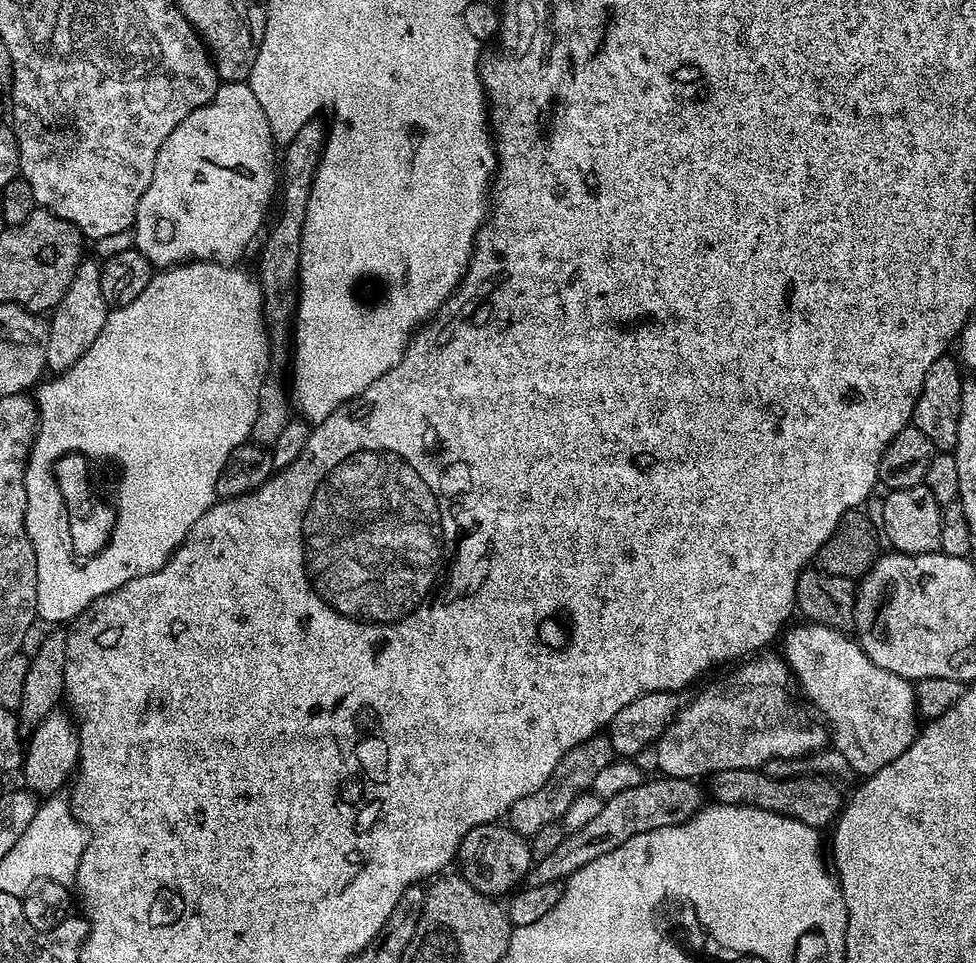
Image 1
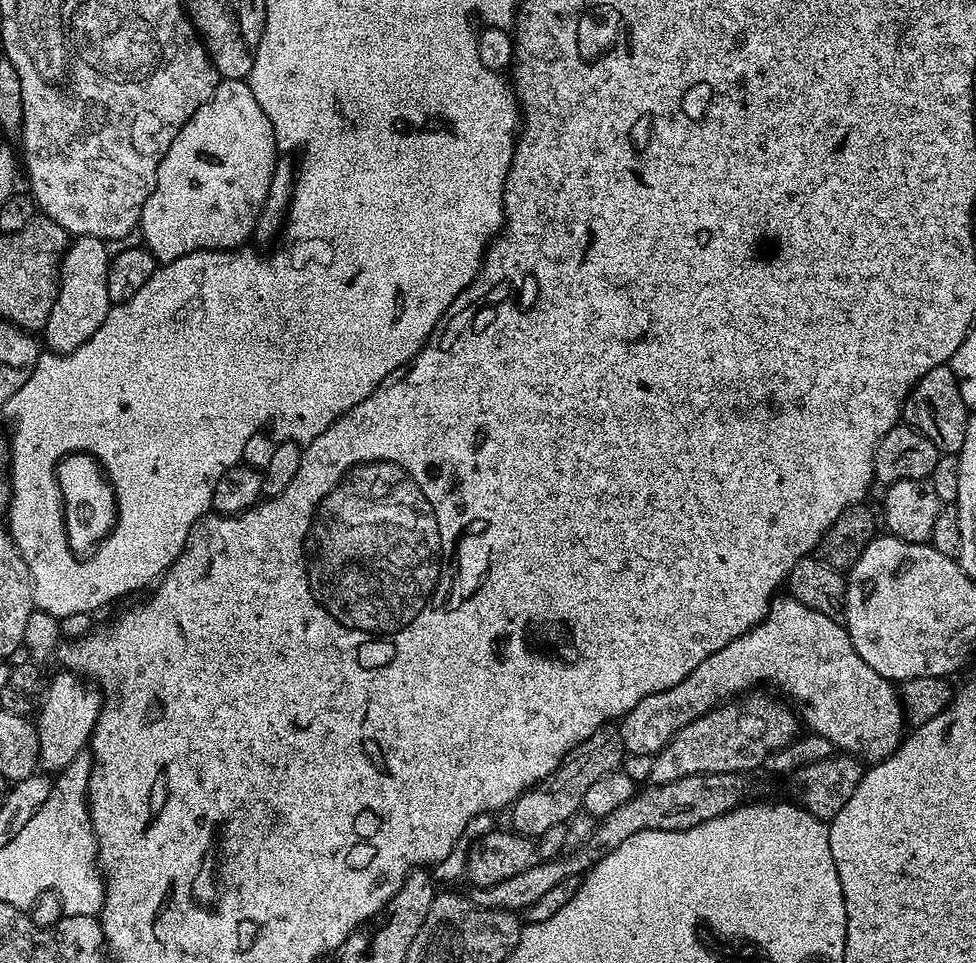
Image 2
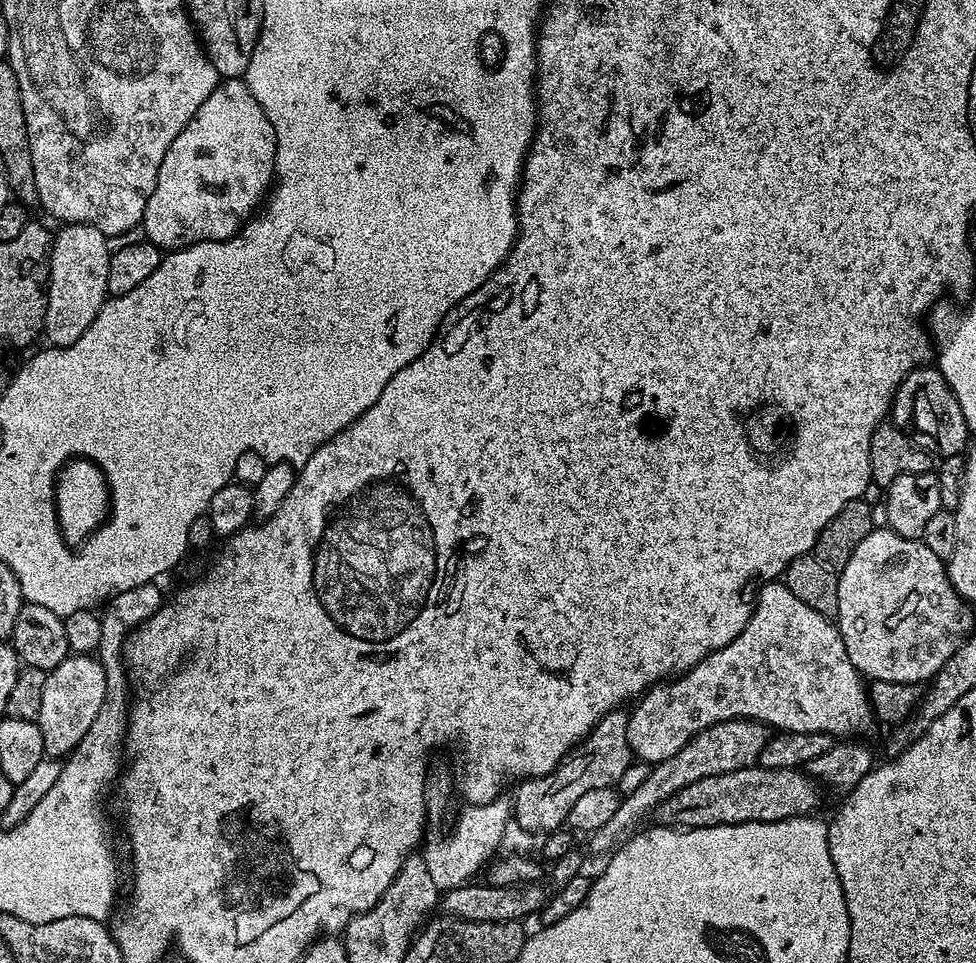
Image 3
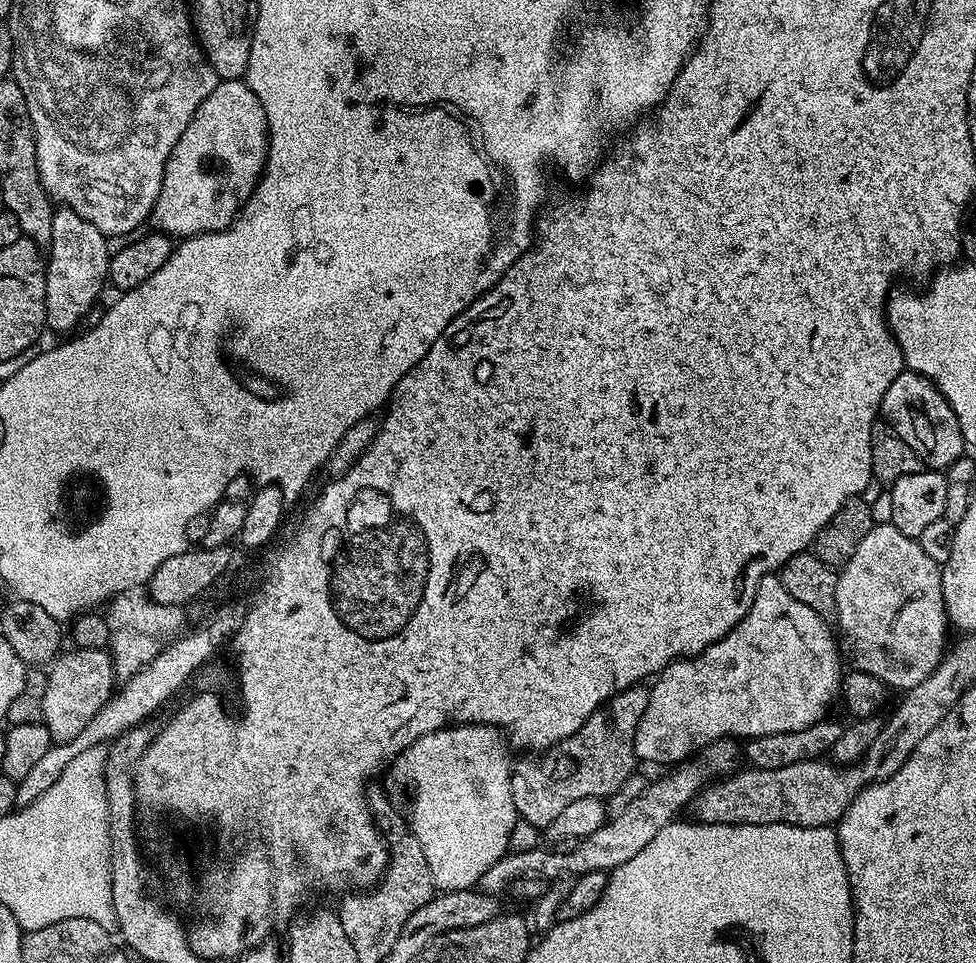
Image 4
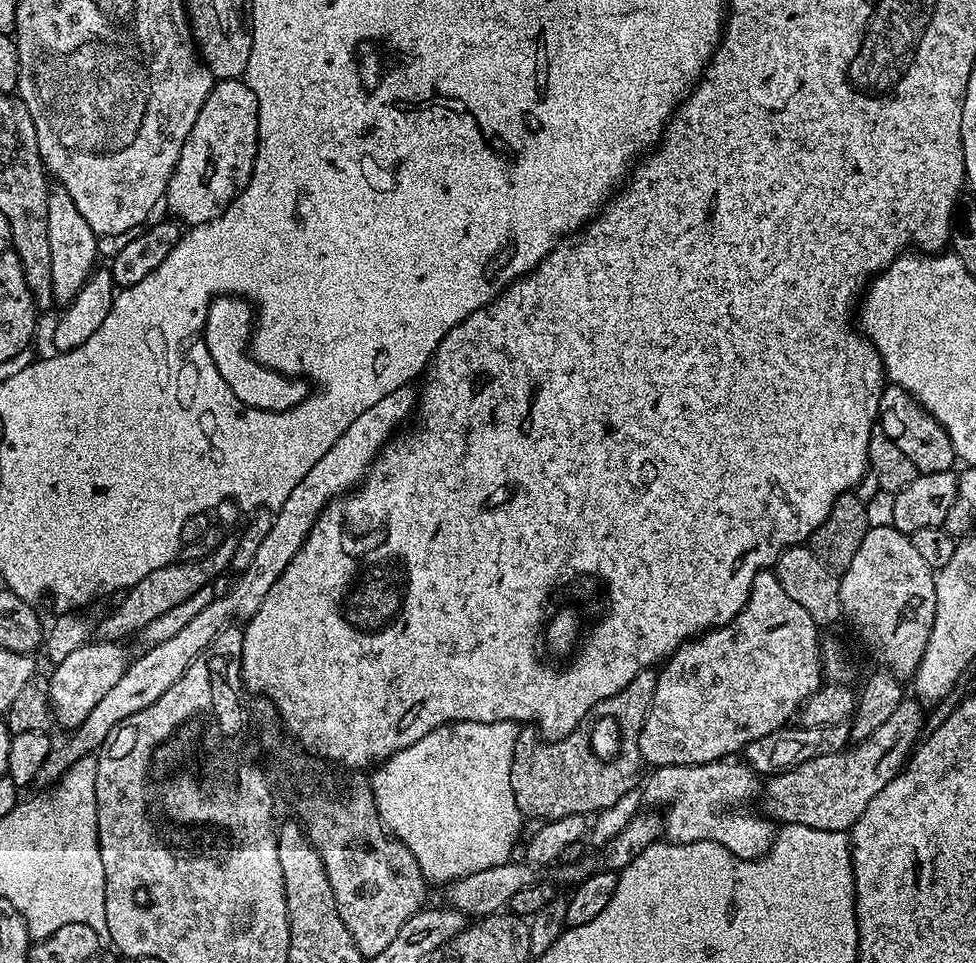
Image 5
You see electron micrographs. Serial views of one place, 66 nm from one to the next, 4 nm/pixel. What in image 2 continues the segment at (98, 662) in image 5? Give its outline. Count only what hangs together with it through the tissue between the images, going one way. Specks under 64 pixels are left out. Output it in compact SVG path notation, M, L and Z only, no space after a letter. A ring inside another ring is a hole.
M60 670L53 678L52 685L49 688L47 685L38 704L40 717L34 720L40 751L39 767L45 773L59 774L63 768L70 766L70 762L74 762L74 758L78 758L80 752L89 747L101 707L101 693L75 672Z

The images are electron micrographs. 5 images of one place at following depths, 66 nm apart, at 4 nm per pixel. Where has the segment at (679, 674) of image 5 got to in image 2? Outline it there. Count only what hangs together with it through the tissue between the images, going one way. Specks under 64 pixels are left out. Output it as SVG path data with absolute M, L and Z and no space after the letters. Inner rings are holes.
M780 594L768 606L768 614L749 632L734 638L730 646L722 646L710 658L698 662L694 670L678 686L670 686L670 690L662 690L658 694L644 696L638 706L634 706L619 721L620 737L624 743L625 753L651 758L664 747L692 720L702 718L711 708L719 708L721 704L733 698L743 697L751 693L755 684L773 684L781 688L790 701L797 717L802 721L809 733L826 738L833 749L869 765L882 762L900 747L900 741L906 735L906 717L904 705L893 681L882 678L866 662L859 657L845 625L835 615L818 610L810 610L802 606L794 597Z

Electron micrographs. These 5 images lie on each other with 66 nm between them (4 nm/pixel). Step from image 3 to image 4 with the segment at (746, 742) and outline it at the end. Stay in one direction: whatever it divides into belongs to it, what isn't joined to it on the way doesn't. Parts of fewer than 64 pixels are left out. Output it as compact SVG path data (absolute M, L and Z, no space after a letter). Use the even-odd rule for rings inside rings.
M725 738L707 744L704 751L695 758L689 758L675 765L671 770L665 771L668 773L661 780L656 780L653 784L645 783L641 787L638 798L635 798L626 810L605 820L601 828L594 830L594 834L590 834L585 840L580 840L575 851L562 854L551 847L548 849L544 846L537 846L525 852L509 851L508 855L494 862L494 866L490 866L486 874L482 874L478 885L479 891L499 897L503 888L510 887L512 883L513 887L525 878L551 882L575 878L587 872L611 873L613 868L622 866L622 862L630 862L634 854L639 854L657 836L658 830L662 830L677 819L676 812L682 811L687 804L689 807L695 801L697 792L705 787L709 779L708 772L713 772L713 777L723 778L737 771L739 764L736 763L739 760L742 760L742 748L735 739Z

